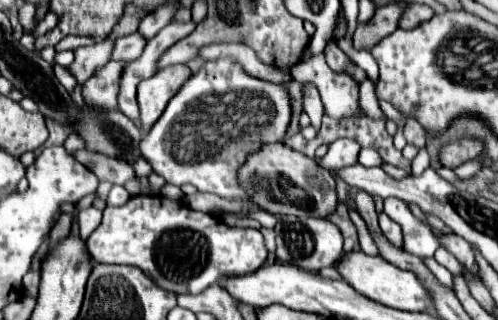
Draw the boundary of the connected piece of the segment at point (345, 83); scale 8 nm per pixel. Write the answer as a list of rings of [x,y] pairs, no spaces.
[[[320,56],[302,60],[292,68],[292,76],[298,80],[310,80],[316,84],[324,112],[330,118],[354,118],[358,114],[358,86],[350,74],[336,74],[328,68],[326,60]]]

